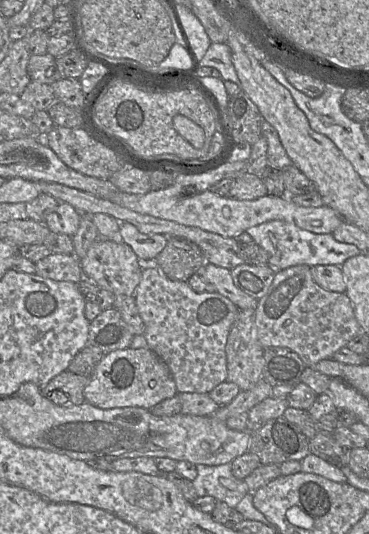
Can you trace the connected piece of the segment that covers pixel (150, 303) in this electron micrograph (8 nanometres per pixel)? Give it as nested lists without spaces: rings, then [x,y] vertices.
[[[158,267],[144,269],[134,298],[145,325],[147,347],[169,368],[178,393],[210,393],[227,379],[225,347],[239,309],[218,292],[196,293],[187,282],[167,278]]]

